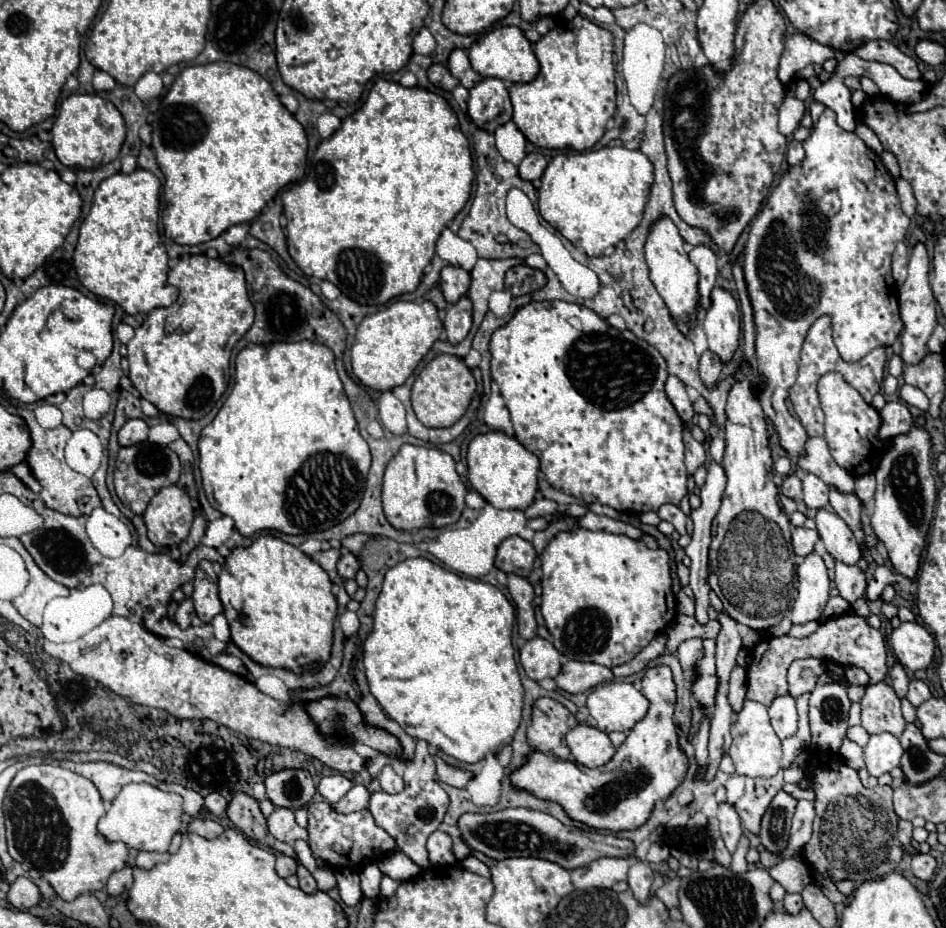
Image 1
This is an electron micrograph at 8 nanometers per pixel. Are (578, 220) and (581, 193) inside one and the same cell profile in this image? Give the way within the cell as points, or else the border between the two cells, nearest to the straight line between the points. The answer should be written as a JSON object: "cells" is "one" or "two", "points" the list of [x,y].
{"cells":"one","points":[[572,200]]}

